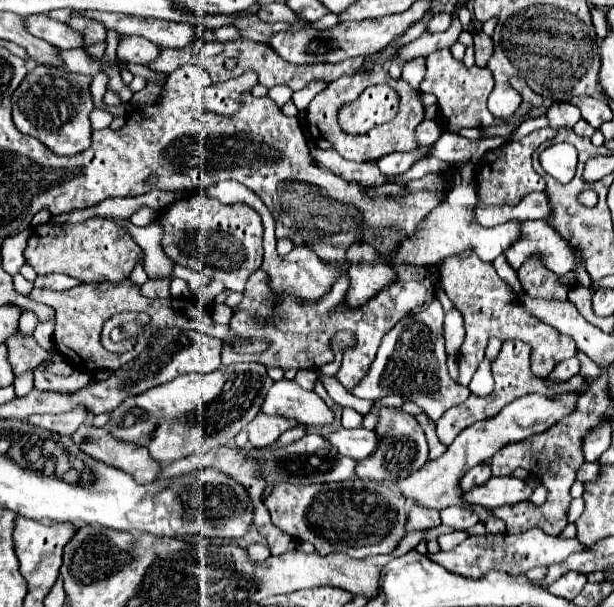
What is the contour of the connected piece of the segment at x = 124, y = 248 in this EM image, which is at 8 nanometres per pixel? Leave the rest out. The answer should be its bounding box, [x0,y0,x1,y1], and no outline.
[25,218,141,282]

